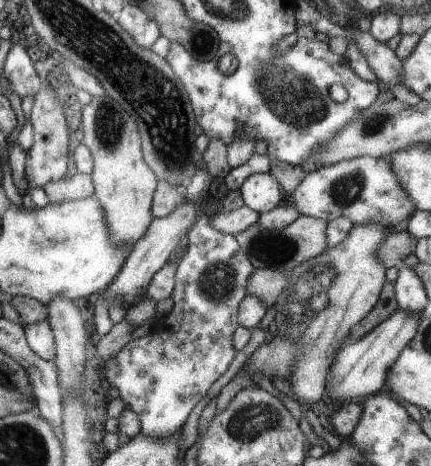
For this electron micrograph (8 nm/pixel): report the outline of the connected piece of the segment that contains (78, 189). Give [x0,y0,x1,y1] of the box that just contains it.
[42,172,93,204]

